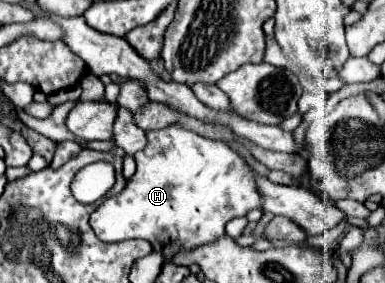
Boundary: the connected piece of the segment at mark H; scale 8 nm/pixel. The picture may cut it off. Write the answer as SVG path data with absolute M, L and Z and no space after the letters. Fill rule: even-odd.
M171 125L167 129L147 131L147 147L135 153L137 171L119 195L107 197L93 213L91 227L101 241L117 243L123 239L145 239L151 243L155 253L161 253L167 259L173 259L177 251L189 251L199 245L211 243L225 235L225 223L247 215L251 209L261 209L263 199L257 191L257 183L251 167L223 141L205 139L193 131L183 129L181 125Z

